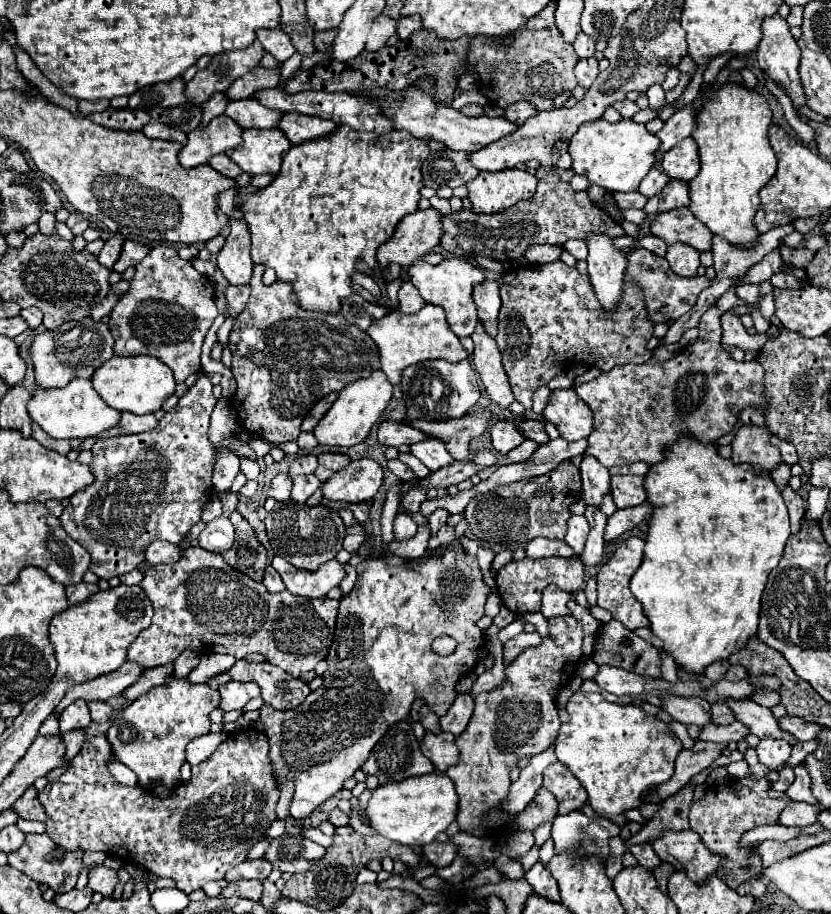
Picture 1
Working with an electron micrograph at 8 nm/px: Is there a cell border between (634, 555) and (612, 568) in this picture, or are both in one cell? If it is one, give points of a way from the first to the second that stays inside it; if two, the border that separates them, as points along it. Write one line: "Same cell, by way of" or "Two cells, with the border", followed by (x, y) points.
Same cell, by way of (623, 564)

